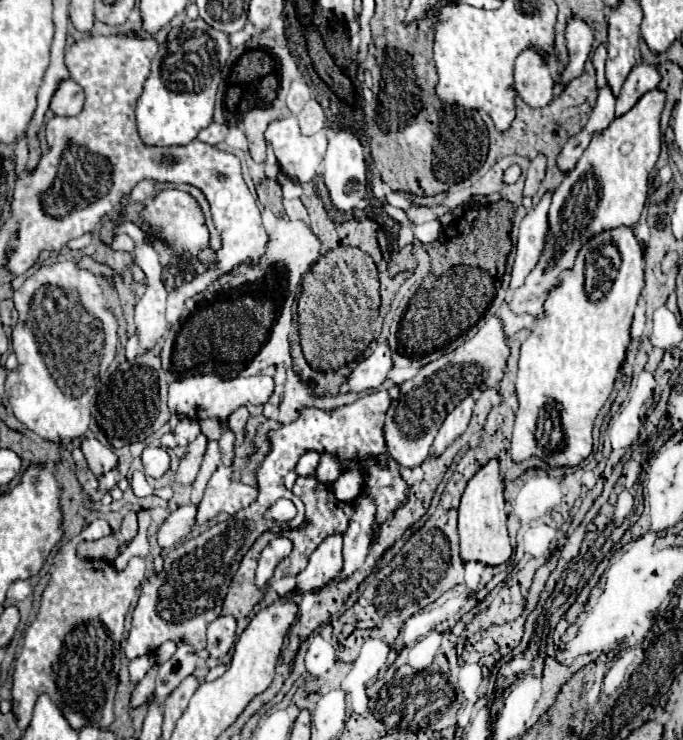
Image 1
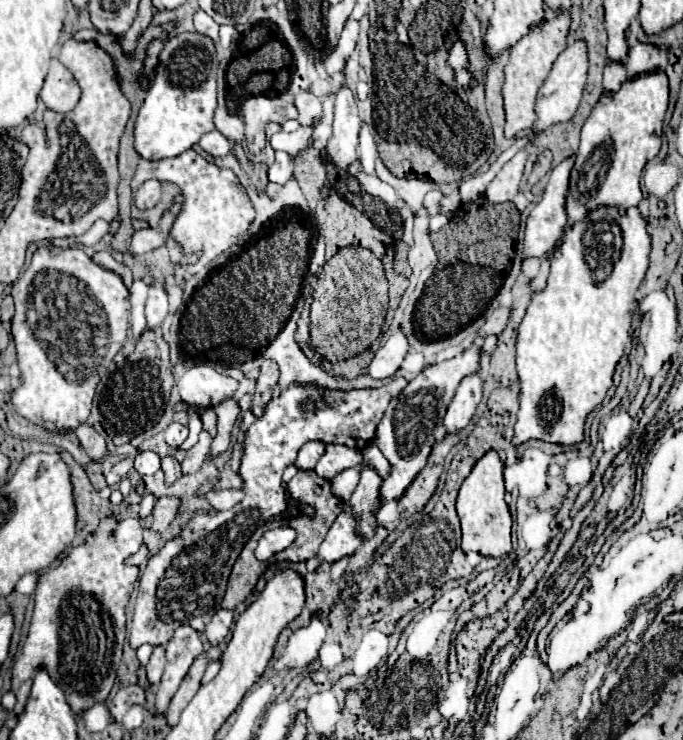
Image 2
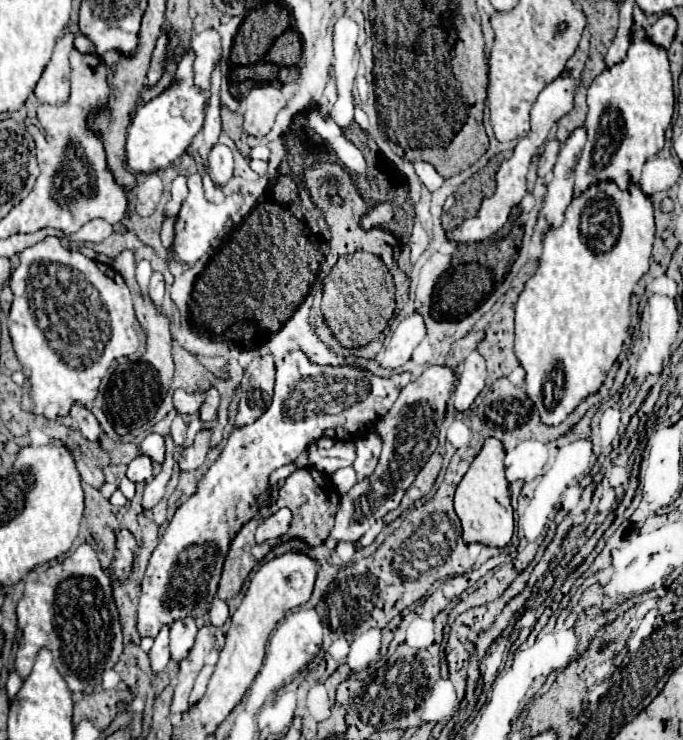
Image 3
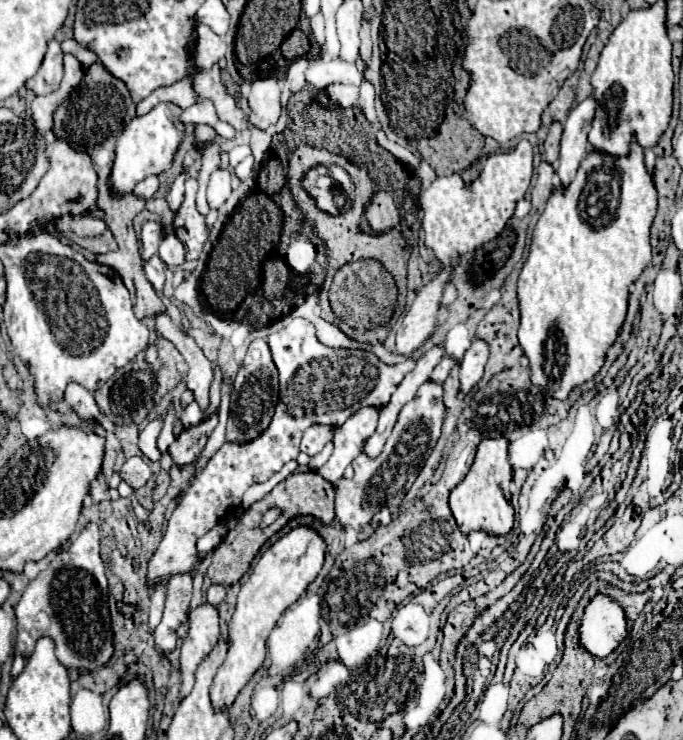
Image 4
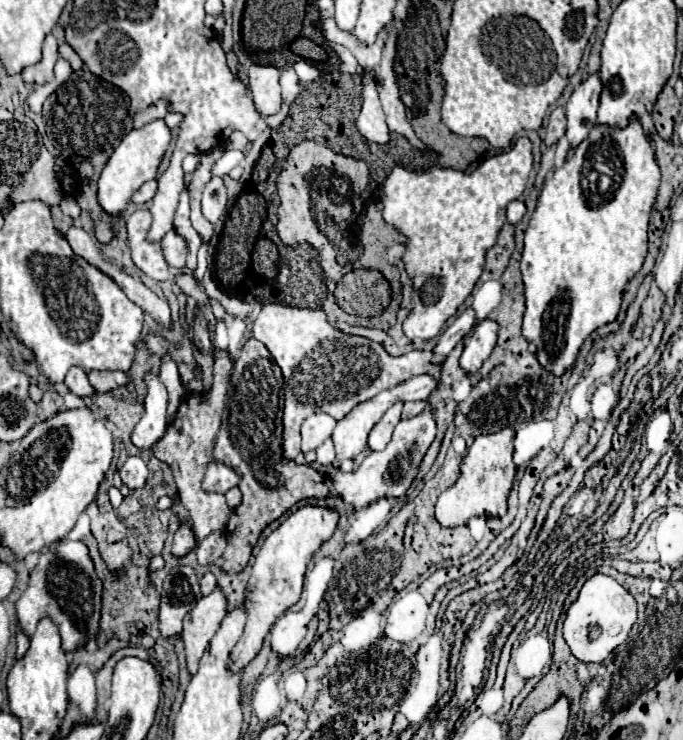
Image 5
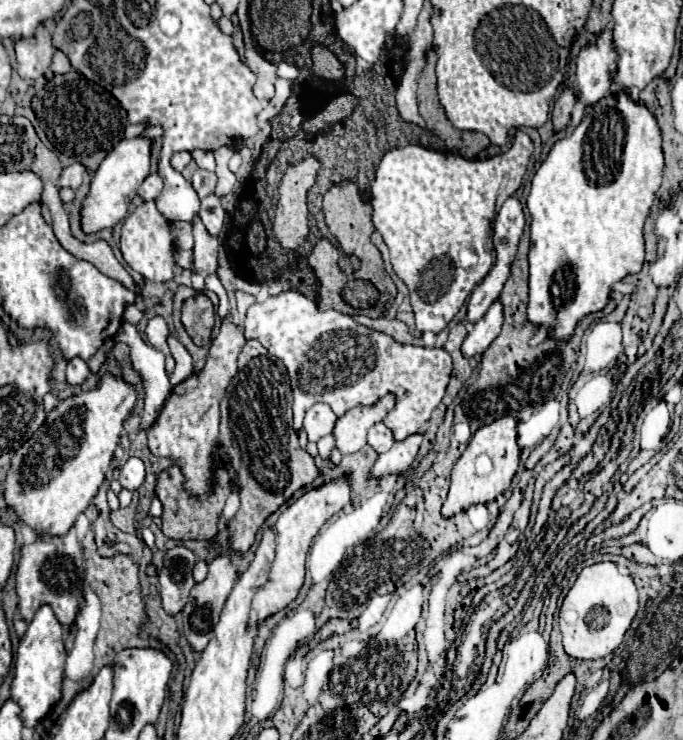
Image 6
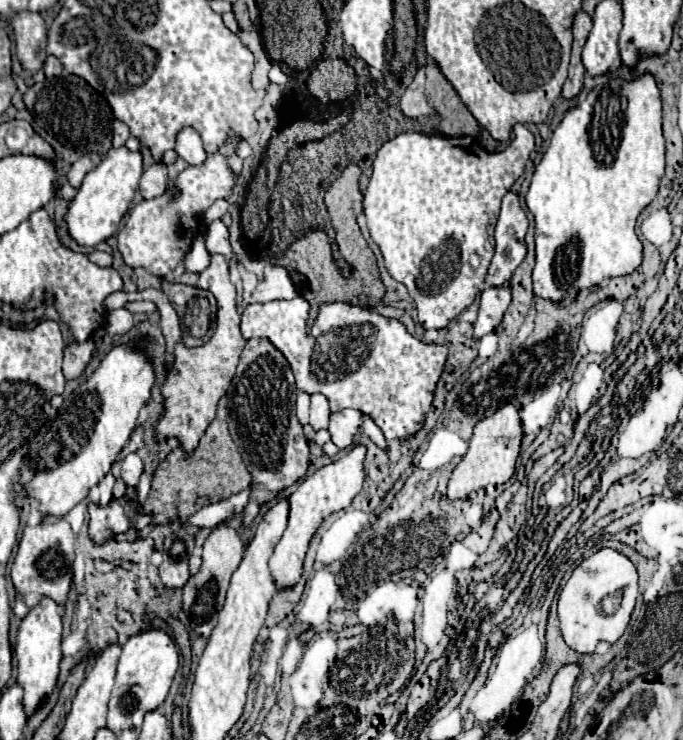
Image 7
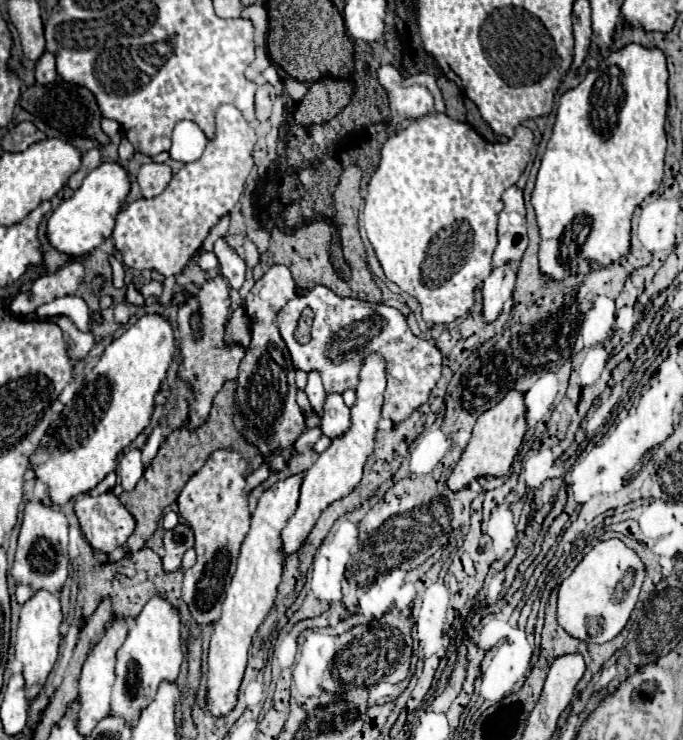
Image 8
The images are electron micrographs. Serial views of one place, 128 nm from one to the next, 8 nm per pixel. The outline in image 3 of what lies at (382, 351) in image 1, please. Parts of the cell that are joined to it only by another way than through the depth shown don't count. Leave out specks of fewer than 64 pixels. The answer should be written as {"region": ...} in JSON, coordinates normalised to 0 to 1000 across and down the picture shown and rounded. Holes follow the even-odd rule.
{"region":[[[606,422],[603,427],[594,427],[577,446],[571,468],[553,481],[556,492],[562,497],[589,495],[592,489],[600,486],[606,470],[618,462],[621,454],[624,454],[624,438],[618,432],[618,424]]]}

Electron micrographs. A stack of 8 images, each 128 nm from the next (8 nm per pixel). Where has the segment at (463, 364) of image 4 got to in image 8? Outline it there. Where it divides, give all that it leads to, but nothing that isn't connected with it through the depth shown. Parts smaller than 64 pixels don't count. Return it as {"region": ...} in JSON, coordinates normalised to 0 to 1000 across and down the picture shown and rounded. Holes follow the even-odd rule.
{"region":[[[741,354],[729,362],[720,362],[717,373],[709,378],[706,400],[709,400],[709,432],[720,435],[735,422],[735,414],[753,395],[755,381],[755,359],[750,354]]]}

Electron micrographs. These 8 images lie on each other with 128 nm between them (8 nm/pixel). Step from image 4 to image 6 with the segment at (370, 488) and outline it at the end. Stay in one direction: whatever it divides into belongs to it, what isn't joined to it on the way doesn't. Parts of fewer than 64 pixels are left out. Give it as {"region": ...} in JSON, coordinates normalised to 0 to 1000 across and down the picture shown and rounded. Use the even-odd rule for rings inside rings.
{"region":[[[600,589],[600,595],[589,595],[589,600],[577,597],[577,603],[568,611],[553,616],[553,622],[545,632],[545,641],[551,646],[568,643],[574,638],[592,641],[600,632],[603,622],[609,619],[615,600],[618,600],[618,589]]]}

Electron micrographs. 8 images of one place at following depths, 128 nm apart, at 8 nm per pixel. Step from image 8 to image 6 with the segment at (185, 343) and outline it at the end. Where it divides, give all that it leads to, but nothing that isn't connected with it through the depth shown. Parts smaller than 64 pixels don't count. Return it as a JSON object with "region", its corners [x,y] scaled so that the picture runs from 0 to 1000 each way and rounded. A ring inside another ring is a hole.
{"region":[[[284,295],[284,357],[281,357],[281,389],[299,389],[299,378],[307,370],[319,370],[319,324],[310,322],[299,303]],[[325,430],[322,449],[310,459],[302,492],[296,500],[284,503],[266,519],[261,519],[249,535],[243,538],[240,549],[225,573],[217,578],[217,605],[225,616],[249,616],[264,630],[272,651],[269,659],[278,668],[299,668],[307,662],[307,616],[319,603],[319,570],[322,570],[322,541],[331,530],[334,516],[348,503],[346,481],[357,470],[360,459],[351,446],[337,430]]]}

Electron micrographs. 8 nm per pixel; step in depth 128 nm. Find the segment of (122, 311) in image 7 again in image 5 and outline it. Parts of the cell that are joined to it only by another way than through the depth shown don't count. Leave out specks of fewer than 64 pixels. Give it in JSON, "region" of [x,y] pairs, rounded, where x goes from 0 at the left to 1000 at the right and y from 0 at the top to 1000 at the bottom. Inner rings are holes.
{"region":[[[217,500],[214,508],[214,538],[211,538],[211,562],[193,584],[193,600],[202,605],[223,605],[243,584],[243,522],[234,514],[231,503]]]}

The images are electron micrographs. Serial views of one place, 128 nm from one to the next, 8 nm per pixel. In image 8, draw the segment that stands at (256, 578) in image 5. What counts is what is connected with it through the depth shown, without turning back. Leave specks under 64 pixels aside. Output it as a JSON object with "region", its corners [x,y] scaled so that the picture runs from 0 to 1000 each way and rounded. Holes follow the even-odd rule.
{"region":[[[545,476],[530,486],[527,497],[527,514],[521,522],[521,543],[512,551],[512,578],[486,595],[486,600],[466,616],[466,622],[451,632],[445,649],[442,649],[442,662],[439,662],[439,678],[436,689],[425,703],[419,705],[413,716],[413,730],[416,730],[416,751],[425,746],[433,746],[439,735],[448,730],[454,722],[457,711],[463,708],[466,697],[471,689],[486,681],[489,676],[498,676],[507,670],[530,646],[530,632],[539,622],[539,616],[548,608],[551,600],[551,584],[553,584],[553,568],[559,559],[559,546],[562,546],[562,527],[565,527],[565,486],[553,478]]]}

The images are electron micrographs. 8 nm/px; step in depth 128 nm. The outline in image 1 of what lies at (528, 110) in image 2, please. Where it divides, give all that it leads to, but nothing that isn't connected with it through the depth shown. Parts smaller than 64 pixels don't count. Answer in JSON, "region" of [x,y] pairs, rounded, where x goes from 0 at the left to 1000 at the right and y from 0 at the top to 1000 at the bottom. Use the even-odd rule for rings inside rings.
{"region":[[[773,62],[753,86],[753,122],[776,146],[796,146],[808,138],[811,108],[802,76]]]}

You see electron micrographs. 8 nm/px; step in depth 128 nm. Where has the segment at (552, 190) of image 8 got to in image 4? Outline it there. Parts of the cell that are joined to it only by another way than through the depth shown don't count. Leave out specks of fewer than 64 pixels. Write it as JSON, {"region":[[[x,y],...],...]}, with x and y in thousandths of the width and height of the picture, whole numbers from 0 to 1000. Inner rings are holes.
{"region":[[[925,186],[919,211],[893,211],[864,203],[843,241],[826,254],[817,251],[791,289],[779,314],[776,341],[758,376],[761,446],[758,459],[776,486],[779,516],[805,535],[829,541],[835,527],[864,514],[878,500],[890,468],[902,459],[917,430],[919,389],[952,357],[952,305],[960,289],[960,251],[946,227],[943,203]]]}

